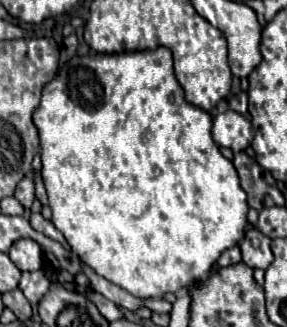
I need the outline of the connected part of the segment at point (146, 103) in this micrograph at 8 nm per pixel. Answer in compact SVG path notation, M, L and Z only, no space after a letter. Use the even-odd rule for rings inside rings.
M158 46L158 48L154 48L154 50L134 50L134 52L120 52L120 54L96 54L96 56L72 56L58 72L56 72L56 76L42 88L42 98L40 98L40 104L38 104L38 108L34 110L34 114L32 114L32 120L34 120L34 126L36 126L36 130L38 130L38 136L40 136L40 156L42 156L42 178L44 178L44 186L46 186L46 192L48 192L48 200L50 200L50 210L52 210L52 224L64 234L64 238L68 240L68 244L72 246L72 250L74 250L74 254L78 254L80 256L80 260L82 262L86 262L88 266L92 266L94 270L96 270L96 274L100 274L102 278L106 278L106 280L110 280L110 282L114 282L116 286L120 286L120 288L124 288L126 292L130 292L132 296L136 296L136 298L162 298L166 292L178 292L180 288L186 288L186 286L190 286L192 282L196 282L196 280L200 280L200 278L204 278L208 272L210 272L210 268L212 268L212 264L220 258L220 254L226 250L226 248L232 248L234 244L238 244L238 238L242 238L244 236L244 228L246 228L246 224L248 224L248 220L246 220L246 214L248 214L248 196L246 196L246 192L242 190L242 186L240 186L240 180L238 180L238 174L236 174L236 168L234 168L234 164L228 160L228 158L224 158L222 156L222 152L220 152L220 148L218 148L218 144L212 140L212 114L210 112L206 112L206 110L202 110L202 108L198 108L198 106L194 106L194 104L190 104L188 100L186 100L186 96L184 96L184 90L182 90L182 86L178 84L178 80L176 80L176 76L174 76L174 68L172 68L172 52L168 50L168 48L164 48L164 46Z

